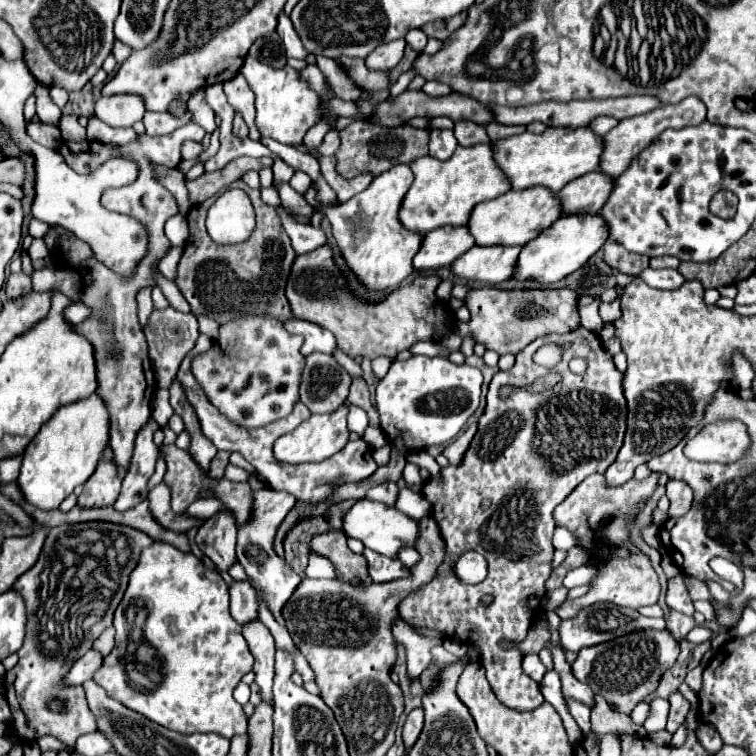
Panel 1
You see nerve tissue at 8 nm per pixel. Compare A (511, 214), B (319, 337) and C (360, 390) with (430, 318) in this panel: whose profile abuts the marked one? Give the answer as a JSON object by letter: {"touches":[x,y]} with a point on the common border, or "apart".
{"A":"apart","B":{"touches":[321,326]},"C":"apart"}

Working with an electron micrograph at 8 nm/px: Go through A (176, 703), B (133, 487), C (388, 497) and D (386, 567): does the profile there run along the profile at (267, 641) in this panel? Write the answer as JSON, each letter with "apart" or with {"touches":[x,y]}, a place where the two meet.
{"A":{"touches":[247,646]},"B":"apart","C":"apart","D":"apart"}

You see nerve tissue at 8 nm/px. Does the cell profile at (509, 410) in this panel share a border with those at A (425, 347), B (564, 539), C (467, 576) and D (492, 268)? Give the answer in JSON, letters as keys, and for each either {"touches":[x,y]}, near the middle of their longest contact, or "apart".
{"A":"apart","B":{"touches":[552,538]},"C":{"touches":[459,557]},"D":"apart"}

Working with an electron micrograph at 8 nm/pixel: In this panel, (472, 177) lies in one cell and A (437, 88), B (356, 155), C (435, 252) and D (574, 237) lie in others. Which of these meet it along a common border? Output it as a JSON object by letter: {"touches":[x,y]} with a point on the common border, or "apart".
{"A":"apart","B":{"touches":[416,158]},"C":{"touches":[443,227]},"D":"apart"}

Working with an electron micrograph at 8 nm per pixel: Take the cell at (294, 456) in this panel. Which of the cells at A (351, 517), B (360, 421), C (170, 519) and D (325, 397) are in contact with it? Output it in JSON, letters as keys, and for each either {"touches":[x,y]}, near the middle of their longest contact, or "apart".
{"A":"apart","B":{"touches":[346,418]},"C":"apart","D":{"touches":[329,412]}}

